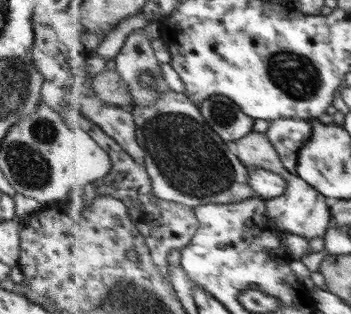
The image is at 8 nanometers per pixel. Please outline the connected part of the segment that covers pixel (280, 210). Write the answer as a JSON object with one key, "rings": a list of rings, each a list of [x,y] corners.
{"rings":[[[288,172],[284,177],[287,180],[287,191],[281,196],[266,200],[267,217],[271,217],[275,225],[288,233],[295,233],[310,240],[325,237],[327,229],[333,226],[330,200],[296,173]]]}

